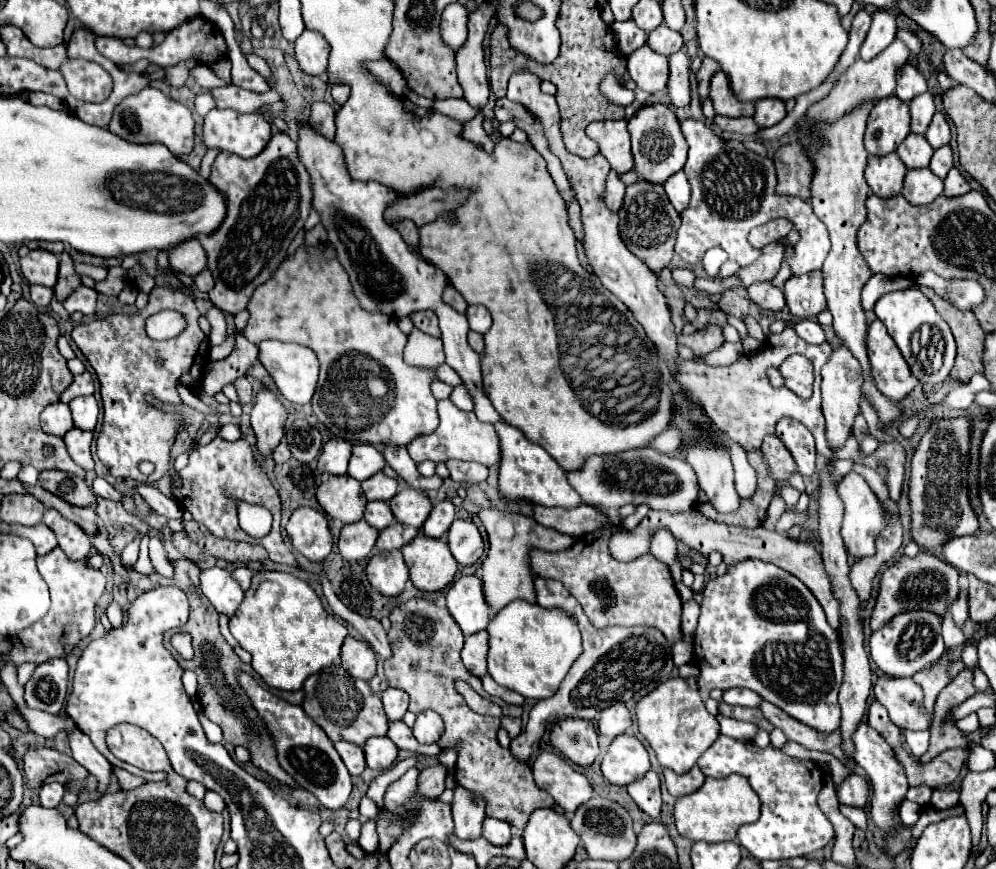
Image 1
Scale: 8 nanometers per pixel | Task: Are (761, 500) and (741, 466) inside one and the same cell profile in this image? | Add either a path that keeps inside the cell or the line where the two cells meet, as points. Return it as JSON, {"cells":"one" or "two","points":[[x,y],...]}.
{"cells":"two","points":[[741,500],[751,499],[756,494],[757,489],[757,473],[756,470],[752,467],[752,465],[750,465],[750,462],[748,461],[747,452]]}

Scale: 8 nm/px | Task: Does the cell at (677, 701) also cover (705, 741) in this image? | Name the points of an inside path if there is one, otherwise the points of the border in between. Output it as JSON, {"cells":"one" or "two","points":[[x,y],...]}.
{"cells":"one","points":[[670,736]]}

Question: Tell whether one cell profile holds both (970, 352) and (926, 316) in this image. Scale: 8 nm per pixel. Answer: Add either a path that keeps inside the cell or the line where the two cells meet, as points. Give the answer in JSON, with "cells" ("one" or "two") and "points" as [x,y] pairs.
{"cells":"two","points":[[919,286],[920,291],[932,301],[936,311],[950,326],[953,333],[957,345],[957,353],[954,367],[952,367],[949,374],[950,379]]}

